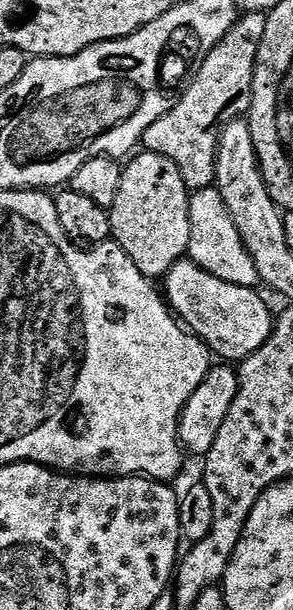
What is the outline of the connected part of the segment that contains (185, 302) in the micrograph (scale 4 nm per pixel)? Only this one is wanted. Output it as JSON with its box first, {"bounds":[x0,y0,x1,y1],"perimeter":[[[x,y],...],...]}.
{"bounds":[165,259,273,363],"perimeter":[[[189,259],[178,261],[165,278],[165,300],[171,312],[195,336],[207,344],[216,358],[227,363],[241,363],[269,339],[273,328],[273,312],[255,289],[237,287],[209,275]]]}

